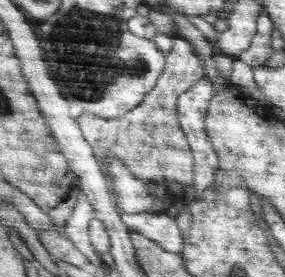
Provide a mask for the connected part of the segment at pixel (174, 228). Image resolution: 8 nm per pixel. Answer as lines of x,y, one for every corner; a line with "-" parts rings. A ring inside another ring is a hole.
119,211
126,226
144,237
157,242
170,253
181,254
183,236
174,218
156,213
126,213

